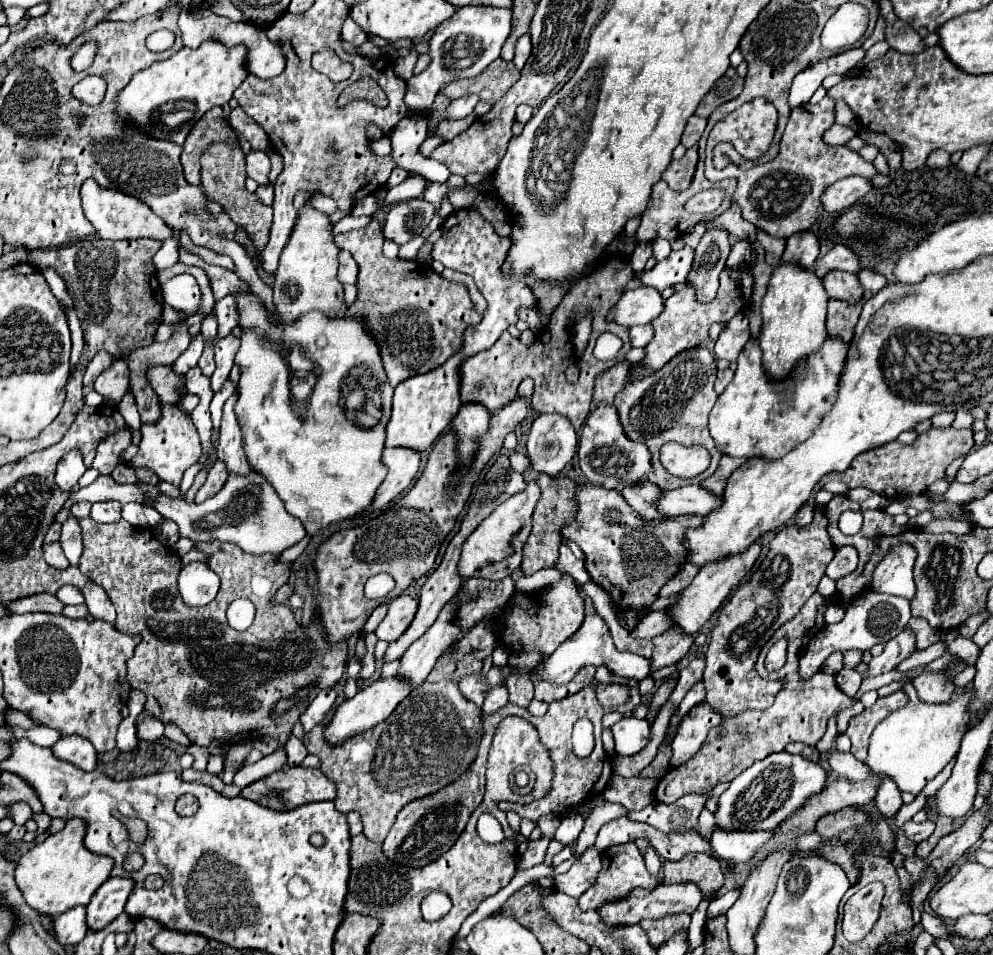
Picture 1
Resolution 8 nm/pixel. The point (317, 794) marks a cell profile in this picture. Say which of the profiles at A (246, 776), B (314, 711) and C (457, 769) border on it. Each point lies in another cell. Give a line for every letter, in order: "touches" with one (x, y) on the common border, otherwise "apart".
A: touches (263, 778)
B: apart
C: touches (330, 780)

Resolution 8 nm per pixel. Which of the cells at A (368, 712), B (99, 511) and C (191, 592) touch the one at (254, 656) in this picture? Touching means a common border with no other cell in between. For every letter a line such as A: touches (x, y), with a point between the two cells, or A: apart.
A: apart
B: touches (103, 523)
C: touches (200, 605)

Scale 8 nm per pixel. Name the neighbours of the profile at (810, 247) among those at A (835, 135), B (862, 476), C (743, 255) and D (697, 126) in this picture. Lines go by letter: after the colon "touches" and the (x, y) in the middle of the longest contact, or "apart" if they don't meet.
A: apart
B: apart
C: apart
D: apart

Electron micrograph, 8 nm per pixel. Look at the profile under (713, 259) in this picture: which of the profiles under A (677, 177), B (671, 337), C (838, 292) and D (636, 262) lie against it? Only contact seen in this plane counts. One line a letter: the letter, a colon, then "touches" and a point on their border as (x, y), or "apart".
A: apart
B: touches (694, 294)
C: apart
D: apart

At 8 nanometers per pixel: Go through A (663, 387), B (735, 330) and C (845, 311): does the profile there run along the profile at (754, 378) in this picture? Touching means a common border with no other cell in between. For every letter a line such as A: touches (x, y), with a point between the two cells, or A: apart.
A: touches (709, 432)
B: touches (742, 349)
C: touches (838, 338)

